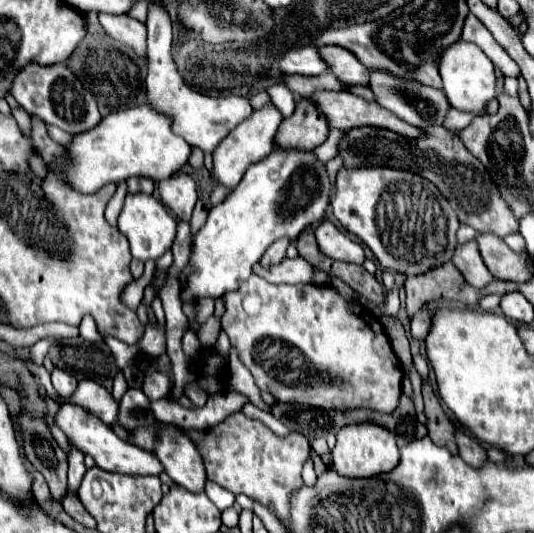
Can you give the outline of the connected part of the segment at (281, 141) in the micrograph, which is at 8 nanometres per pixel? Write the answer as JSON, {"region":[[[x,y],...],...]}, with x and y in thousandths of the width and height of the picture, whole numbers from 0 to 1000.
{"region":[[[562,184],[551,214],[532,221],[521,240],[517,278],[588,281],[614,259],[614,248],[618,240],[599,203],[592,203],[584,188]]]}

